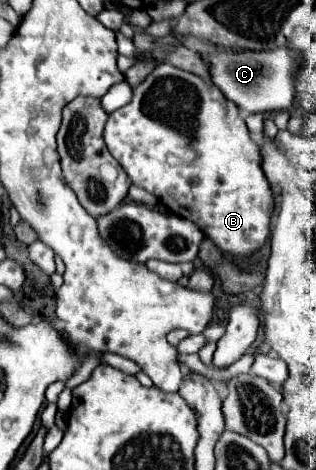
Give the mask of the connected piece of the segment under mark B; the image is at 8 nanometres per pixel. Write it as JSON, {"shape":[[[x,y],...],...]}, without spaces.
{"shape":[[[169,63],[157,65],[145,81],[133,89],[131,103],[109,115],[105,143],[133,185],[155,195],[175,215],[197,223],[221,253],[233,259],[249,257],[269,239],[275,195],[261,167],[261,147],[249,137],[249,129],[237,105],[211,81]]]}

